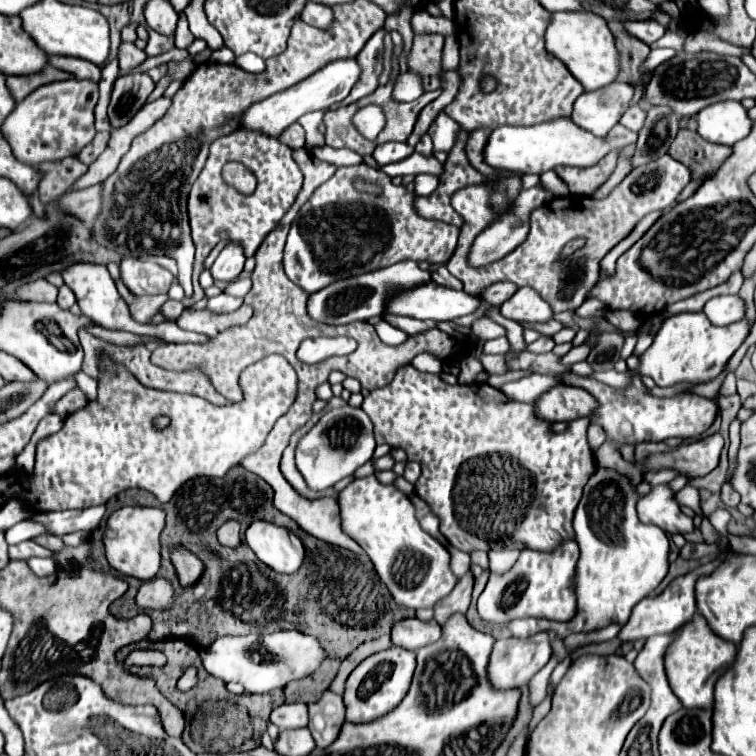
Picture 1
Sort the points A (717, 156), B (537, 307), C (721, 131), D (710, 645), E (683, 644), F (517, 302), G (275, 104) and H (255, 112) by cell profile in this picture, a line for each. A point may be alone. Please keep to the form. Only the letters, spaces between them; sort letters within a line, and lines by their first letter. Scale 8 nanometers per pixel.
A
B F
C
D E
G H

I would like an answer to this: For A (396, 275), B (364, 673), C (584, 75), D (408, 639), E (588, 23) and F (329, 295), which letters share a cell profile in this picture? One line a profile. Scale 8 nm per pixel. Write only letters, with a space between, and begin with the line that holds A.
A F
B
C E
D

